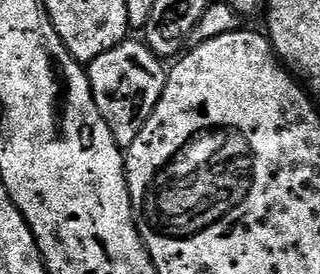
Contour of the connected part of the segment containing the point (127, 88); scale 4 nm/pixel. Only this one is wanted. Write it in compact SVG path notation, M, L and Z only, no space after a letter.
M127 38L112 50L100 54L100 58L88 66L96 106L104 122L108 122L108 130L112 130L119 148L123 150L136 142L152 110L156 110L156 102L160 102L164 94L168 68L162 64L165 63L141 39Z

